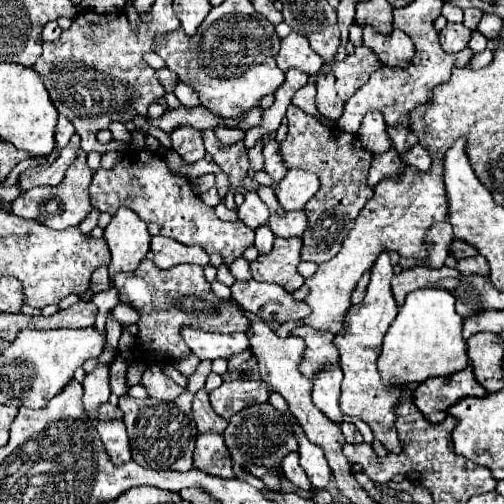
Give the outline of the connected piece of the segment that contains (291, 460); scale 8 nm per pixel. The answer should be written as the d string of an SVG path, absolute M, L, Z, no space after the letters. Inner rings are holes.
M291 452L286 455L284 460L282 460L281 469L285 478L290 480L296 488L300 488L300 490L304 490L304 492L308 492L308 490L312 488L306 472L304 472L302 466L300 466L298 452Z

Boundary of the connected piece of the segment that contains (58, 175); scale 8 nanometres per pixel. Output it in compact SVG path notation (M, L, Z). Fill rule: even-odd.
M74 134L70 144L60 152L60 156L48 168L36 166L36 168L26 170L20 176L18 182L20 182L22 190L30 190L34 186L56 186L56 184L60 184L62 178L64 178L66 168L76 160L76 152L78 150L80 150L80 136Z

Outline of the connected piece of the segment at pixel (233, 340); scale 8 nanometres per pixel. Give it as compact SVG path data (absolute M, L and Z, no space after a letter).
M186 328L184 340L200 360L230 358L234 354L250 350L250 340L246 334L214 334L214 332Z

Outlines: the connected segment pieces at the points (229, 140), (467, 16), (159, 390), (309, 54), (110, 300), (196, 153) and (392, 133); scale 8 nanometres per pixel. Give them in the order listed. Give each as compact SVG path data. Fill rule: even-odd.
M216 128L214 132L222 144L236 144L236 142L244 140L244 132L236 130L236 128Z
M468 8L464 10L464 26L470 30L476 30L476 24L480 22L484 12L480 12L480 8Z
M158 364L146 368L146 372L142 376L142 384L146 386L146 390L152 398L164 400L164 402L172 402L184 392L184 388L180 384L176 384L170 376L166 376Z
M290 32L282 40L282 48L276 56L276 62L284 72L294 66L306 74L316 74L324 64L324 60L310 48L308 40L296 32Z
M96 292L92 294L92 302L98 306L95 327L101 333L106 333L107 314L118 304L116 292Z
M178 126L172 134L172 148L184 158L184 162L196 162L204 158L204 142L202 142L202 132L192 128L192 126Z
M392 126L392 128L388 128L386 132L388 132L390 140L392 140L392 148L398 150L398 154L408 152L408 150L412 148L412 144L416 144L416 142L414 142L416 134L414 134L412 130L408 130L408 128L396 128L396 126Z

